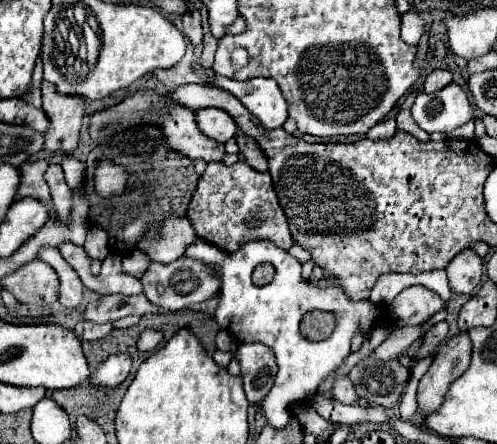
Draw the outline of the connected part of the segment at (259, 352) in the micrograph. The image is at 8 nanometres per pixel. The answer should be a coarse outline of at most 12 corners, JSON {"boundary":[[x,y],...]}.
{"boundary":[[262,343],[236,351],[246,399],[268,395],[278,371],[274,353]]}

